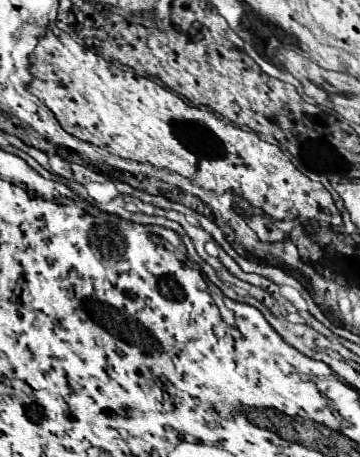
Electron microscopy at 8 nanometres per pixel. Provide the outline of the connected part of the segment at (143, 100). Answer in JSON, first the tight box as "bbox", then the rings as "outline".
{"bbox":[29,28,343,226],"outline":[[[57,28],[57,32],[47,32],[47,38],[37,44],[31,62],[31,72],[37,78],[29,90],[43,100],[43,104],[57,116],[59,124],[69,134],[99,148],[105,148],[115,156],[177,172],[191,182],[197,182],[205,190],[213,190],[217,194],[231,192],[243,198],[247,206],[261,208],[273,220],[299,218],[327,222],[331,226],[343,226],[343,218],[339,208],[335,206],[335,198],[325,190],[321,182],[313,182],[305,174],[301,174],[275,144],[261,140],[251,130],[243,130],[231,122],[225,122],[223,118],[217,118],[217,114],[213,114],[211,110],[187,104],[181,96],[171,94],[171,90],[155,84],[149,78],[137,76],[133,70],[127,70],[121,64],[105,60],[97,52],[77,44],[63,30]]]}

